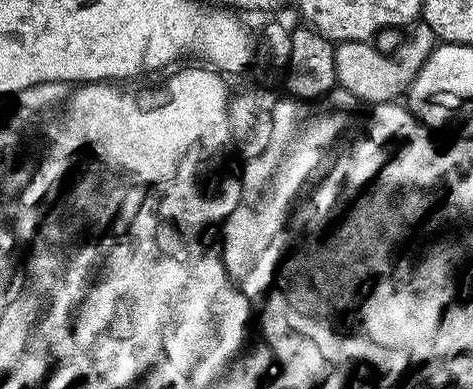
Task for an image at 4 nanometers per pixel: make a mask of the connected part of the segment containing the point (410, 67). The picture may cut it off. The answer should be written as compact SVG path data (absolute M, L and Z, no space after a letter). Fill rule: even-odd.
M420 23L412 27L410 32L411 37L396 50L395 56L386 56L385 53L378 52L374 48L376 45L371 42L339 44L335 50L338 87L344 88L349 95L356 96L361 103L371 104L370 106L398 101L410 88L415 75L422 70L425 62L434 54L437 47L437 37L429 25Z

